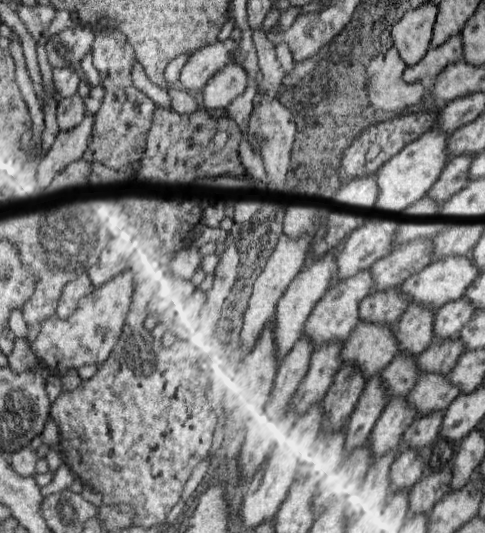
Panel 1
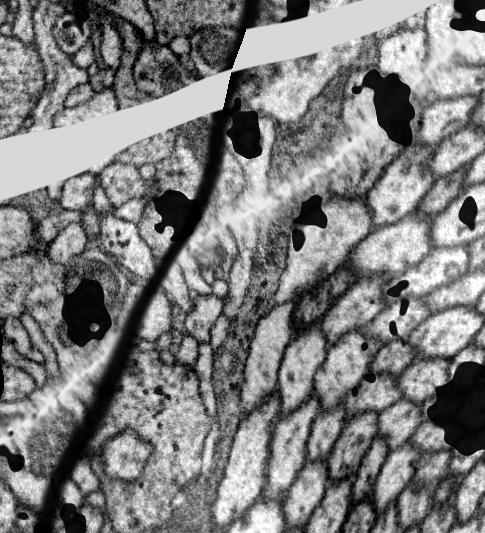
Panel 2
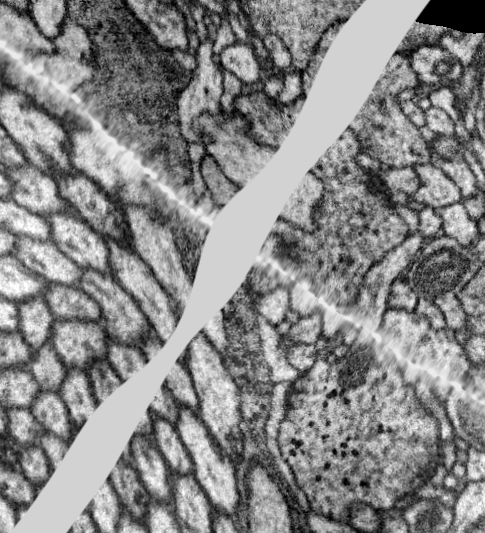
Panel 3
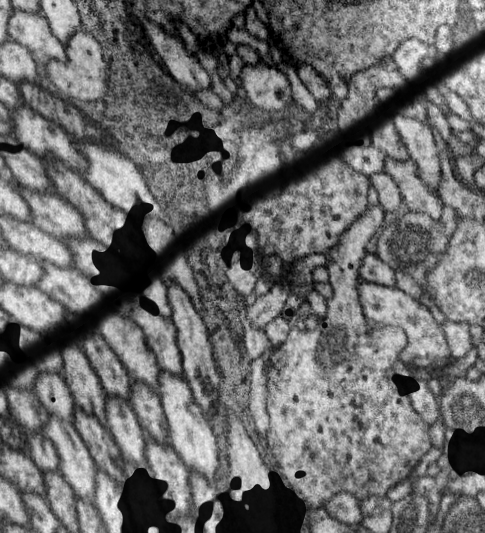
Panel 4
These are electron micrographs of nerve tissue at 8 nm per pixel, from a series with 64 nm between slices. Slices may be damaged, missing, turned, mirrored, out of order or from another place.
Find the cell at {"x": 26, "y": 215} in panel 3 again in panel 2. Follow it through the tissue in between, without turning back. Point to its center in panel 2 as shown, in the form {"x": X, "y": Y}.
{"x": 442, "y": 267}

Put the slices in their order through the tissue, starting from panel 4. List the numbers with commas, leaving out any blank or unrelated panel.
4, 3, 1, 2

